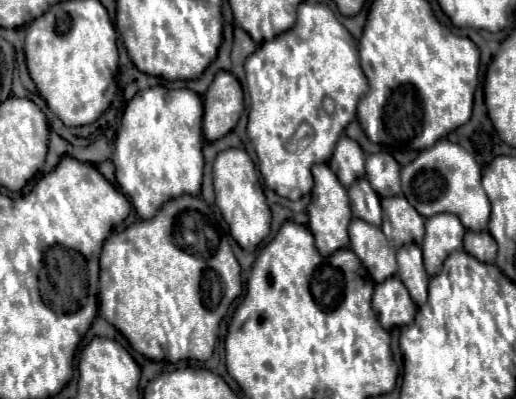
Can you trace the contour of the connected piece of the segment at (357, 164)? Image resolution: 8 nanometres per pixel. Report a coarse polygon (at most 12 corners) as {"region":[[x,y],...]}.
{"region":[[352,138],[336,144],[330,168],[348,188],[364,176],[364,152]]}

